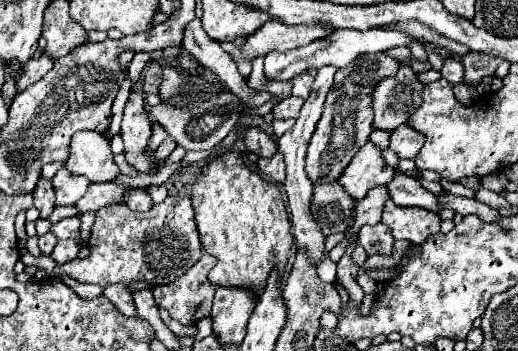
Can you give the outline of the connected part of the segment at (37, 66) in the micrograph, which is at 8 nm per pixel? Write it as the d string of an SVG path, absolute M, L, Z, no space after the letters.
M42 53L38 59L30 59L30 61L24 65L26 75L22 75L22 77L16 81L18 93L22 93L26 87L30 87L34 81L38 81L42 75L46 75L46 71L50 71L52 65L54 65L54 59L48 57L46 53Z

